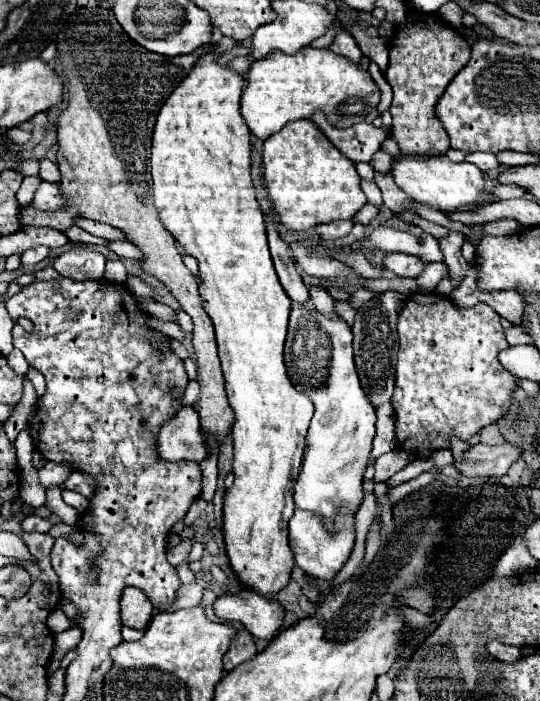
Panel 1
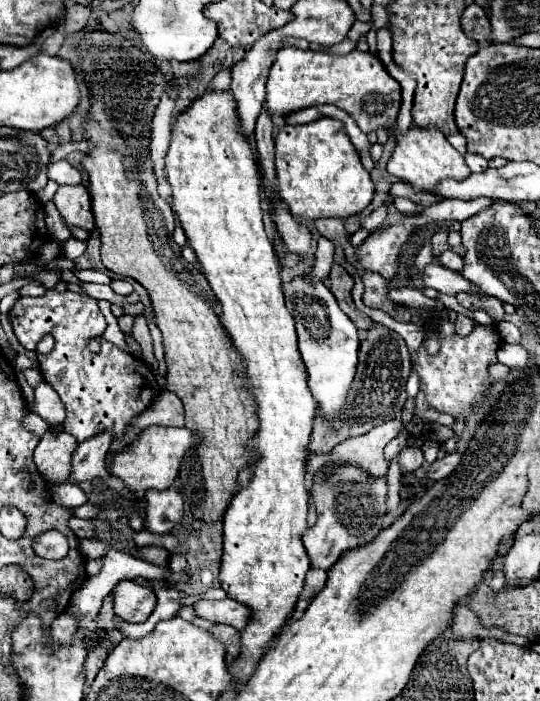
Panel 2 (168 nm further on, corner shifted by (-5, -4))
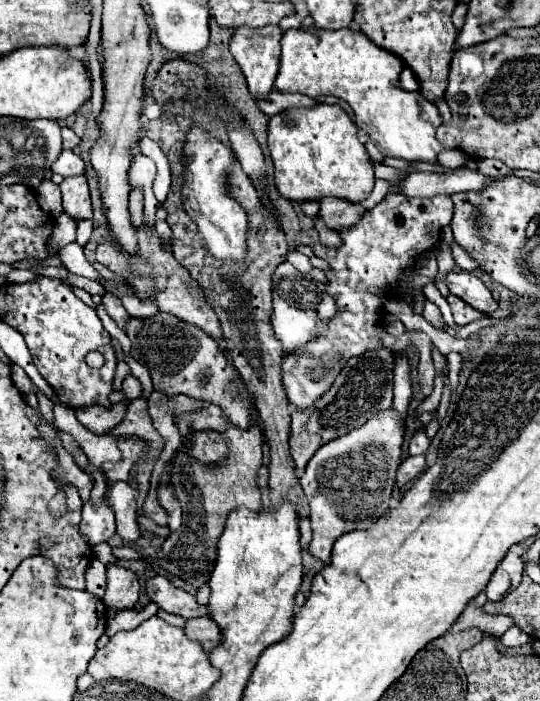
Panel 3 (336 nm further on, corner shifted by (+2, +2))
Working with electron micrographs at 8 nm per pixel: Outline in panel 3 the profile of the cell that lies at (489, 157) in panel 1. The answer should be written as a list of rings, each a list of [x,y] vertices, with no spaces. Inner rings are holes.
[[[452,149],[452,151],[442,151],[442,153],[436,157],[436,161],[438,161],[442,167],[452,167],[452,169],[456,169],[456,167],[462,167],[462,165],[464,165],[466,155],[464,155],[460,149]]]

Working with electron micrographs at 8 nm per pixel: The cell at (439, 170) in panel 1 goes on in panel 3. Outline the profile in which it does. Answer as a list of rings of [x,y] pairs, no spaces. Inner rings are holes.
[[[288,29],[282,37],[280,71],[278,71],[274,87],[278,91],[304,93],[308,97],[334,95],[352,107],[352,111],[356,115],[358,129],[362,129],[386,157],[436,163],[436,155],[440,151],[444,151],[440,147],[440,143],[436,141],[436,129],[442,125],[440,111],[432,101],[422,97],[420,91],[410,93],[410,91],[404,91],[400,87],[402,69],[404,69],[404,63],[396,53],[390,53],[390,51],[378,47],[362,31],[352,31],[352,29],[338,29],[338,31]]]

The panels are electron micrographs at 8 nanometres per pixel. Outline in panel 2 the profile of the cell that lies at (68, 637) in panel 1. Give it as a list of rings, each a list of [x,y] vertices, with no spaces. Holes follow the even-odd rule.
[[[107,597],[107,599],[103,601],[103,607],[101,607],[101,611],[99,611],[95,623],[99,625],[99,629],[103,629],[105,633],[109,633],[109,631],[115,627],[115,621],[113,621],[113,619],[115,619],[113,601],[111,601],[111,597]]]

